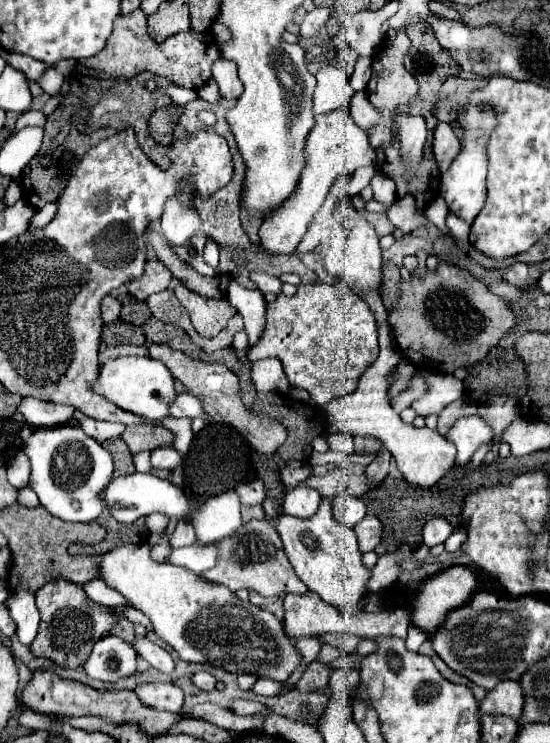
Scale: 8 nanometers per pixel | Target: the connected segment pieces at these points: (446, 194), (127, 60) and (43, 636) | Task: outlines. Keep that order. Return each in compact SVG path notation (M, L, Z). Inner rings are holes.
M478 104L478 106L468 106L464 110L464 120L460 124L462 130L462 148L450 168L442 174L440 182L440 194L446 200L450 212L460 216L466 222L474 222L474 218L480 214L484 200L486 200L486 170L488 170L488 156L486 156L486 146L490 132L496 128L496 110L488 104Z
M134 10L128 16L118 16L114 20L112 36L108 38L104 50L96 56L78 60L76 72L84 76L100 76L100 78L134 78L140 72L152 72L158 78L168 78L172 84L198 90L212 78L212 62L220 56L218 46L212 38L204 40L204 34L188 28L180 34L170 36L164 42L154 42L146 32L146 14L142 10Z
M52 578L52 582L44 584L36 592L36 606L40 610L42 622L36 638L30 644L32 654L48 658L56 662L56 666L60 668L72 668L72 670L82 668L82 664L88 660L88 654L92 652L94 642L108 636L120 620L112 612L112 608L96 606L94 602L90 602L80 584L68 582L66 578Z

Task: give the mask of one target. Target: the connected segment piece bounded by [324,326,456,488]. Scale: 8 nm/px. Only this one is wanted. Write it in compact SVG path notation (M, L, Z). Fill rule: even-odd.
M378 326L378 340L380 340L380 356L368 370L362 374L358 388L342 398L336 398L324 406L328 418L328 433L336 432L350 434L350 436L364 436L374 438L384 444L386 450L394 456L398 470L412 486L434 486L452 466L456 458L456 448L444 436L430 428L416 428L414 424L406 424L390 404L390 374L394 372L396 364L400 362L400 352L396 350L396 342L390 334L390 326Z

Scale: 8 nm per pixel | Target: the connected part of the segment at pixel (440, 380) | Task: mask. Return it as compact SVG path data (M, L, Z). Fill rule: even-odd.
M430 374L428 376L428 392L412 404L412 408L420 416L440 414L450 402L464 396L464 382L460 382L452 374Z

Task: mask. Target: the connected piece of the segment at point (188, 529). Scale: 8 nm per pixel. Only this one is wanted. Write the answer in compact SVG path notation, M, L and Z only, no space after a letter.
M178 522L174 536L172 536L172 548L192 546L196 542L196 534L190 522Z

